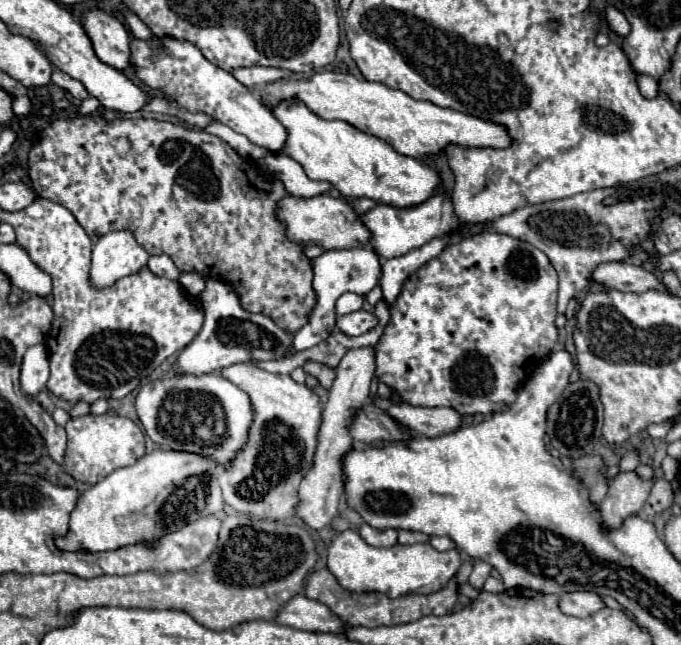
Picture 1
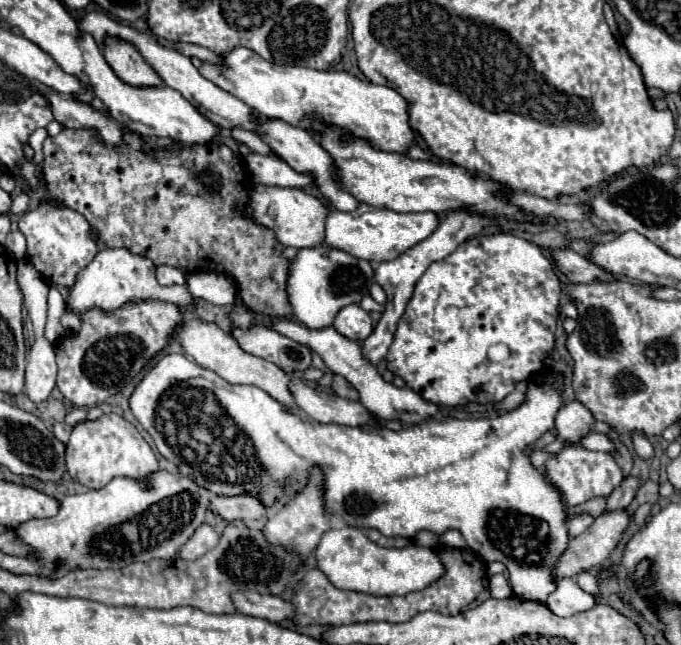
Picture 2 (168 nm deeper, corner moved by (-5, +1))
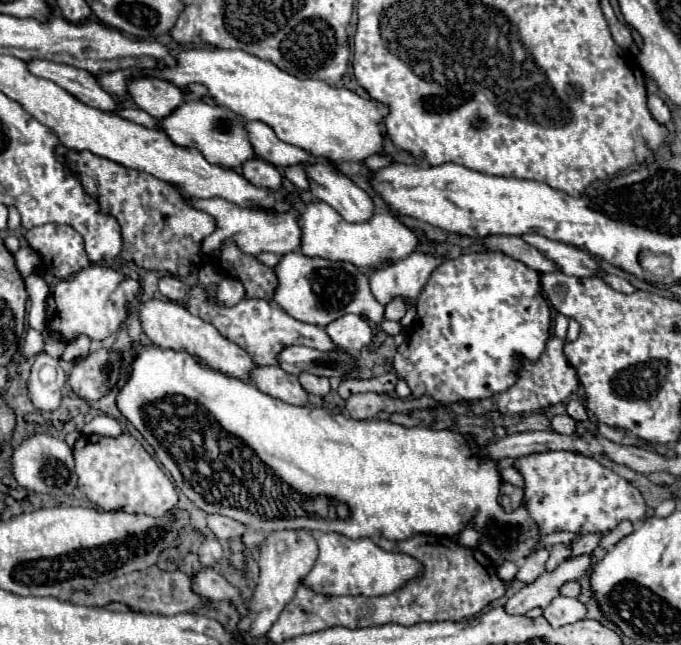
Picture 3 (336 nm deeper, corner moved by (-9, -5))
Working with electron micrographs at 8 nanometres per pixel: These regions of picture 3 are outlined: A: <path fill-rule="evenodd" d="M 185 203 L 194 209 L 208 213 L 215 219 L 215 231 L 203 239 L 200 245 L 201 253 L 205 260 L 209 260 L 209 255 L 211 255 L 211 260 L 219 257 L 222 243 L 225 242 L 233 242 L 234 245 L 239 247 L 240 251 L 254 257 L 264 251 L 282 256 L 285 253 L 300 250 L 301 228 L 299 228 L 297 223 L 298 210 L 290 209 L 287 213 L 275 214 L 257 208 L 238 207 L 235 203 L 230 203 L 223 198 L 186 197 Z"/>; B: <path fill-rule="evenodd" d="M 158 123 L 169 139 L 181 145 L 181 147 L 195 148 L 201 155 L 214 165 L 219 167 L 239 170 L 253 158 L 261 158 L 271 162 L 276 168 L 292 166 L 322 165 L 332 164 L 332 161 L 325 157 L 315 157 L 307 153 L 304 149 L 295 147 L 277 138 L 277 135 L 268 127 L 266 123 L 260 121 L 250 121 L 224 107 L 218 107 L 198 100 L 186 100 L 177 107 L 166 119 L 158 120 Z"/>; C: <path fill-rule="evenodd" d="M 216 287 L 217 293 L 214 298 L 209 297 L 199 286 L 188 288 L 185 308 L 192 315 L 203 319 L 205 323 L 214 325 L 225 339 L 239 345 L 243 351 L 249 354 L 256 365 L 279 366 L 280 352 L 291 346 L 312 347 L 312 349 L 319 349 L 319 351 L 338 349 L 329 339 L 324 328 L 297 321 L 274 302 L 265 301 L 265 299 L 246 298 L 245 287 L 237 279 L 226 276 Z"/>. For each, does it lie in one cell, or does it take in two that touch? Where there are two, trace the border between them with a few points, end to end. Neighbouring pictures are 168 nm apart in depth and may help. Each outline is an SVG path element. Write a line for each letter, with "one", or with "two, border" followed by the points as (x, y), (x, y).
A: one
B: two, border (247, 121), (245, 127), (256, 157)
C: two, border (215, 297), (219, 303), (226, 305), (234, 304), (241, 298), (245, 298)

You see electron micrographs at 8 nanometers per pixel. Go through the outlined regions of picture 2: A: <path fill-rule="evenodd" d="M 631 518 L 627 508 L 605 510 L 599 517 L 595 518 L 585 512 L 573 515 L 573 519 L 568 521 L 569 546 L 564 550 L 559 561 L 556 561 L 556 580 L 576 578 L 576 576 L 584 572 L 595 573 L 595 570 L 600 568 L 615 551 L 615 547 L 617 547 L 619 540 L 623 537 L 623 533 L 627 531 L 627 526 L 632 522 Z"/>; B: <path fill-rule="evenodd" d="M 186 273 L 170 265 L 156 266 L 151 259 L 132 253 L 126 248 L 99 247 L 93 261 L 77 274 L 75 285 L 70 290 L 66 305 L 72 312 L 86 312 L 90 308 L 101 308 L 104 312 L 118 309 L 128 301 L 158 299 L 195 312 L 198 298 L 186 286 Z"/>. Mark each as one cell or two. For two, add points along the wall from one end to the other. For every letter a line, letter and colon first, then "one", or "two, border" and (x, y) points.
A: two, border (594, 518), (583, 532), (570, 538)
B: two, border (156, 266), (155, 278), (160, 284), (170, 286), (185, 284)

